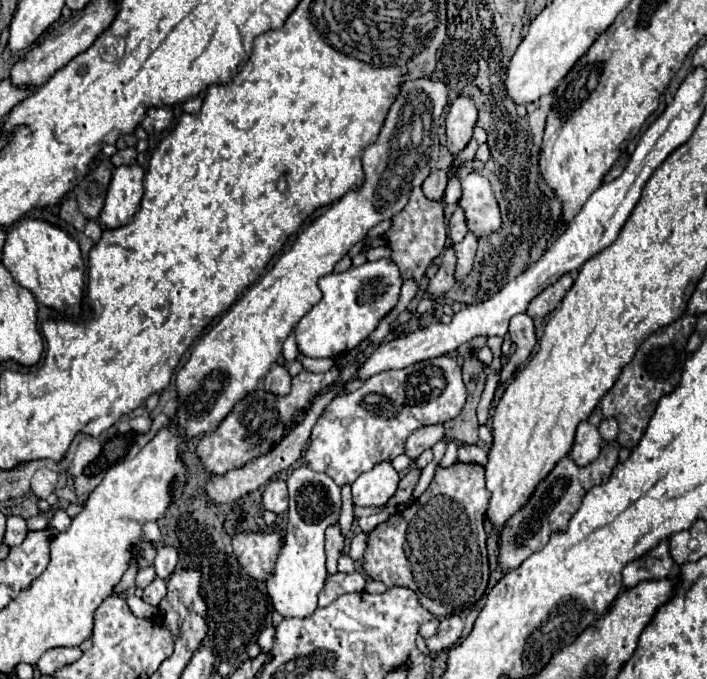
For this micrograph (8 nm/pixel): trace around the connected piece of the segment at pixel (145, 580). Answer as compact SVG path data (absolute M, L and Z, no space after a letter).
M150 566L150 568L140 570L140 572L138 572L138 576L136 576L136 588L146 588L154 578L156 578L156 572L154 572L154 568L152 568L152 566Z

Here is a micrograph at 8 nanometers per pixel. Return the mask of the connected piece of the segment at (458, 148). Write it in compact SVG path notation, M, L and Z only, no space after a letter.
M456 98L446 116L446 148L452 156L462 152L472 138L472 128L476 124L478 110L470 98Z

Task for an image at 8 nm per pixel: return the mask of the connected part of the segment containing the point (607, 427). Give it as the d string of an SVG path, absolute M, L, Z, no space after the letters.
M608 418L608 420L602 420L600 424L600 434L606 442L616 442L616 436L618 436L618 422L614 418Z

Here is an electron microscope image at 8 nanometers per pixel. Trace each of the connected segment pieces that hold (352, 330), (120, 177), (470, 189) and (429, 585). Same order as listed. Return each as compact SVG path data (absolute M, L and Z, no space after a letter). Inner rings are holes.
M378 260L378 262L366 262L362 266L350 268L340 274L328 274L318 280L318 286L322 290L322 300L294 326L296 344L302 356L310 358L336 358L338 354L344 354L352 348L356 348L364 338L370 336L370 332L378 326L380 318L384 318L398 302L402 278L398 268L392 264L392 260Z
M138 164L116 168L104 208L98 218L102 230L120 228L122 224L130 222L130 216L138 212L138 204L144 194L142 180L144 180L144 170Z
M470 172L462 178L462 198L458 208L464 210L468 232L474 232L478 238L490 236L502 226L500 206L494 200L490 182L478 174Z
M456 462L450 468L438 466L430 488L418 496L412 506L396 512L368 534L368 548L364 552L366 574L384 582L388 588L406 586L414 590L422 606L428 608L436 618L474 606L488 586L484 534L484 514L488 500L490 492L484 486L484 466L464 462ZM440 496L448 502L442 506L442 520L436 520L432 512L428 512L428 506ZM448 504L456 504L464 510L464 514L458 514L458 518L448 522Z

